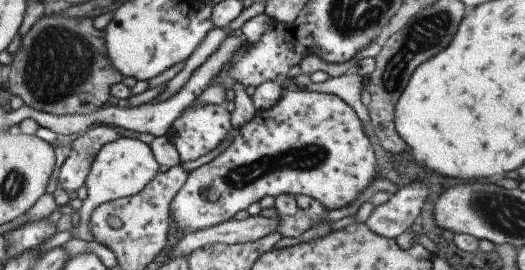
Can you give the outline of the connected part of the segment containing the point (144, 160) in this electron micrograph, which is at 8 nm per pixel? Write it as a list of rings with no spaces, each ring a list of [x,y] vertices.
[[[121,136],[113,142],[104,144],[95,155],[86,176],[86,196],[77,211],[79,215],[78,224],[71,226],[69,230],[71,239],[93,242],[94,239],[87,223],[91,210],[97,208],[99,204],[137,194],[158,173],[157,168],[159,168],[159,165],[155,162],[149,145],[144,144],[139,139]]]

